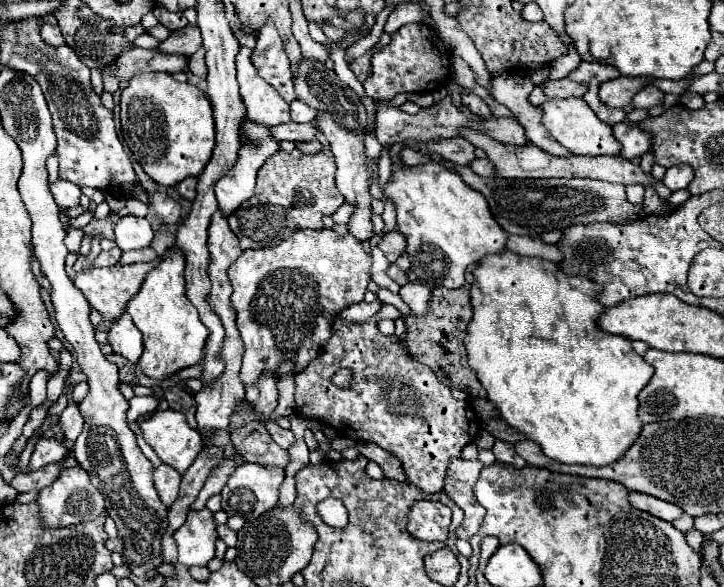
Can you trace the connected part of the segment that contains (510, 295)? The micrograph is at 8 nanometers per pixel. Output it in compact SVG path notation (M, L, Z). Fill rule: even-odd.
M507 248L501 250L499 254L493 256L485 256L477 268L473 270L473 284L471 284L471 308L473 308L473 318L467 326L467 334L465 334L465 350L467 350L467 362L473 368L473 372L477 374L479 382L483 384L483 388L489 394L489 400L497 406L501 418L511 424L513 428L521 430L527 434L529 440L535 440L543 452L553 458L559 460L563 464L587 464L587 466L607 466L613 464L613 460L619 460L625 450L637 440L643 424L637 416L637 394L647 386L647 382L653 376L653 368L639 356L635 354L631 340L625 336L613 336L607 332L601 332L597 328L597 320L601 316L601 312L605 310L605 306L597 300L599 292L601 292L601 284L593 284L591 280L585 278L577 278L577 276L565 276L561 272L561 268L557 268L557 264L541 260L541 258L527 258L527 256L517 256L515 252L509 252Z

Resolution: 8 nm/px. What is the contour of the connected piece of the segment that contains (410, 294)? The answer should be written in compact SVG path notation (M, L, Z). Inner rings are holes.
M409 282L409 284L401 286L399 296L409 304L413 314L425 314L427 312L427 302L431 298L431 290L425 284Z

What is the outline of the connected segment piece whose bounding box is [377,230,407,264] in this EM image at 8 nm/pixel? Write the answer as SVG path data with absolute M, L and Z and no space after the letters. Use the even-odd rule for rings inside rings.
M393 230L393 232L389 232L389 234L385 234L383 238L381 238L381 242L377 244L377 248L381 248L381 252L387 256L387 260L393 264L403 252L405 252L405 236L401 234L401 232L397 232L397 230Z

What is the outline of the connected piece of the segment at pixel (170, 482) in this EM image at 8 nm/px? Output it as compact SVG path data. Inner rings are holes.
M161 464L157 470L153 470L153 480L155 480L155 490L159 492L161 502L165 506L171 506L179 494L181 474L177 470L173 470L171 466Z

